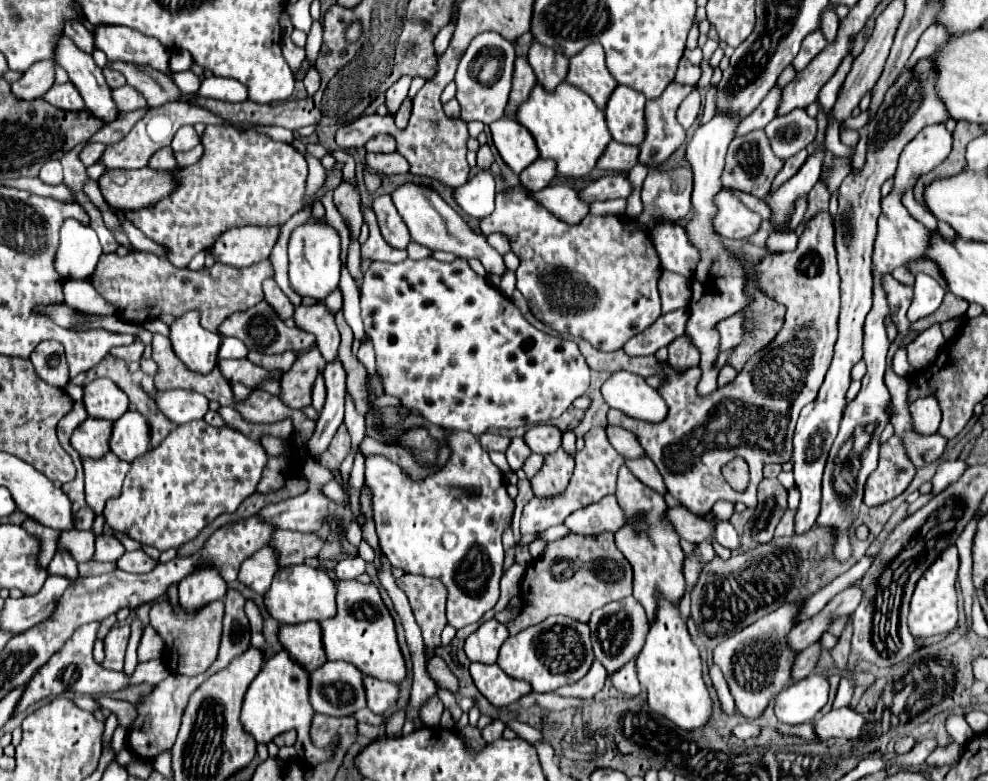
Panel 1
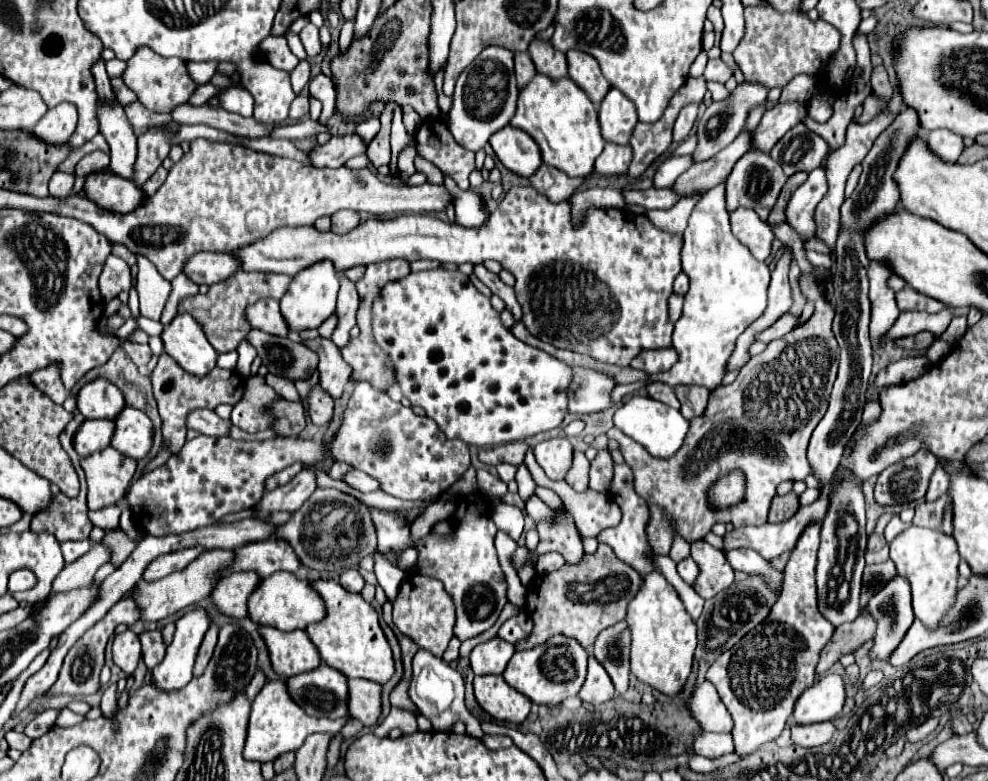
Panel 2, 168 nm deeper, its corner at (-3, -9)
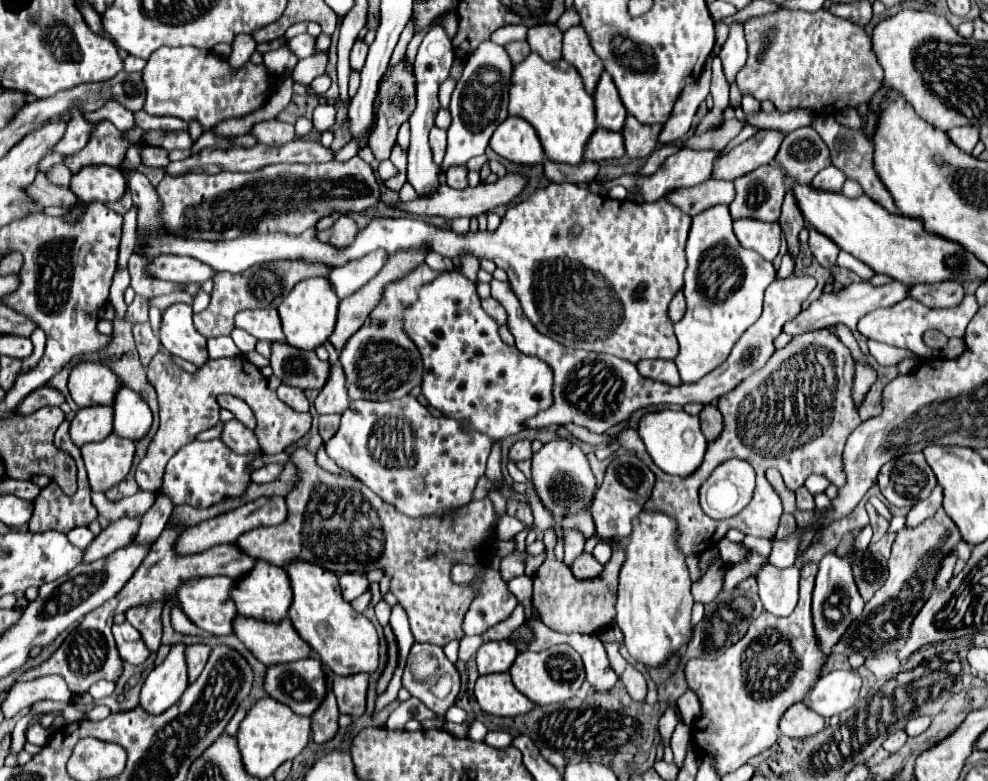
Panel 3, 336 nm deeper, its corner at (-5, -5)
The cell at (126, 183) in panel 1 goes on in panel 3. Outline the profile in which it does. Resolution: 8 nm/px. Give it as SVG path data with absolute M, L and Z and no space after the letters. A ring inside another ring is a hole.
M87 165L71 177L69 189L81 203L113 203L125 193L125 177L115 167Z

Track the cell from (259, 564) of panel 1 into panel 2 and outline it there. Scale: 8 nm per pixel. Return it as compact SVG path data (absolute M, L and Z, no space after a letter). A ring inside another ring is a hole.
M235 571L217 583L215 591L211 593L213 603L221 613L241 619L247 613L247 599L259 587L259 583L261 577L255 571Z

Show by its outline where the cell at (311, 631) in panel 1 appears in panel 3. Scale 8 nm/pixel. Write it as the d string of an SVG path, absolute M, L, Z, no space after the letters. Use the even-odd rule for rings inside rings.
M237 615L233 619L233 633L267 667L297 661L311 653L311 647L299 639L299 633L291 627L289 619L267 623Z

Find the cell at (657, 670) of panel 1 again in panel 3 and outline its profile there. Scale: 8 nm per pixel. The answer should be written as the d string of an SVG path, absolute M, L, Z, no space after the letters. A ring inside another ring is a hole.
M643 509L633 519L633 531L625 547L625 563L619 571L615 621L625 633L629 653L647 667L665 665L691 639L691 579L677 537L677 521L671 515Z

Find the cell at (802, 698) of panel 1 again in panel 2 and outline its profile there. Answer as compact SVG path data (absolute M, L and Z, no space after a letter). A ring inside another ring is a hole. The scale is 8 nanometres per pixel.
M829 673L817 679L807 691L801 693L793 709L793 721L797 725L831 721L841 711L843 701L845 701L843 677Z

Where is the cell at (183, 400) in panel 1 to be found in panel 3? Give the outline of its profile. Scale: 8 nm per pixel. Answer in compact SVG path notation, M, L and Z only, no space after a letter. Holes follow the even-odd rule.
M237 419L225 423L221 439L237 455L249 455L249 453L259 453L261 451L261 445L259 445L255 433L251 429L247 429L243 423L239 423Z

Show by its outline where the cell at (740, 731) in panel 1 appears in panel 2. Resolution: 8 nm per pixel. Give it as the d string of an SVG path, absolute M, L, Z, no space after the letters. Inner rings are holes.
M703 733L697 737L695 751L703 757L717 757L733 751L733 737L729 733Z

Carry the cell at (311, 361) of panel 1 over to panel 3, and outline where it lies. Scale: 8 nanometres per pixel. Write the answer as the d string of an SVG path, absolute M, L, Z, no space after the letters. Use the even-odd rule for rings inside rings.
M321 415L319 417L319 433L323 441L329 441L339 429L339 415Z

